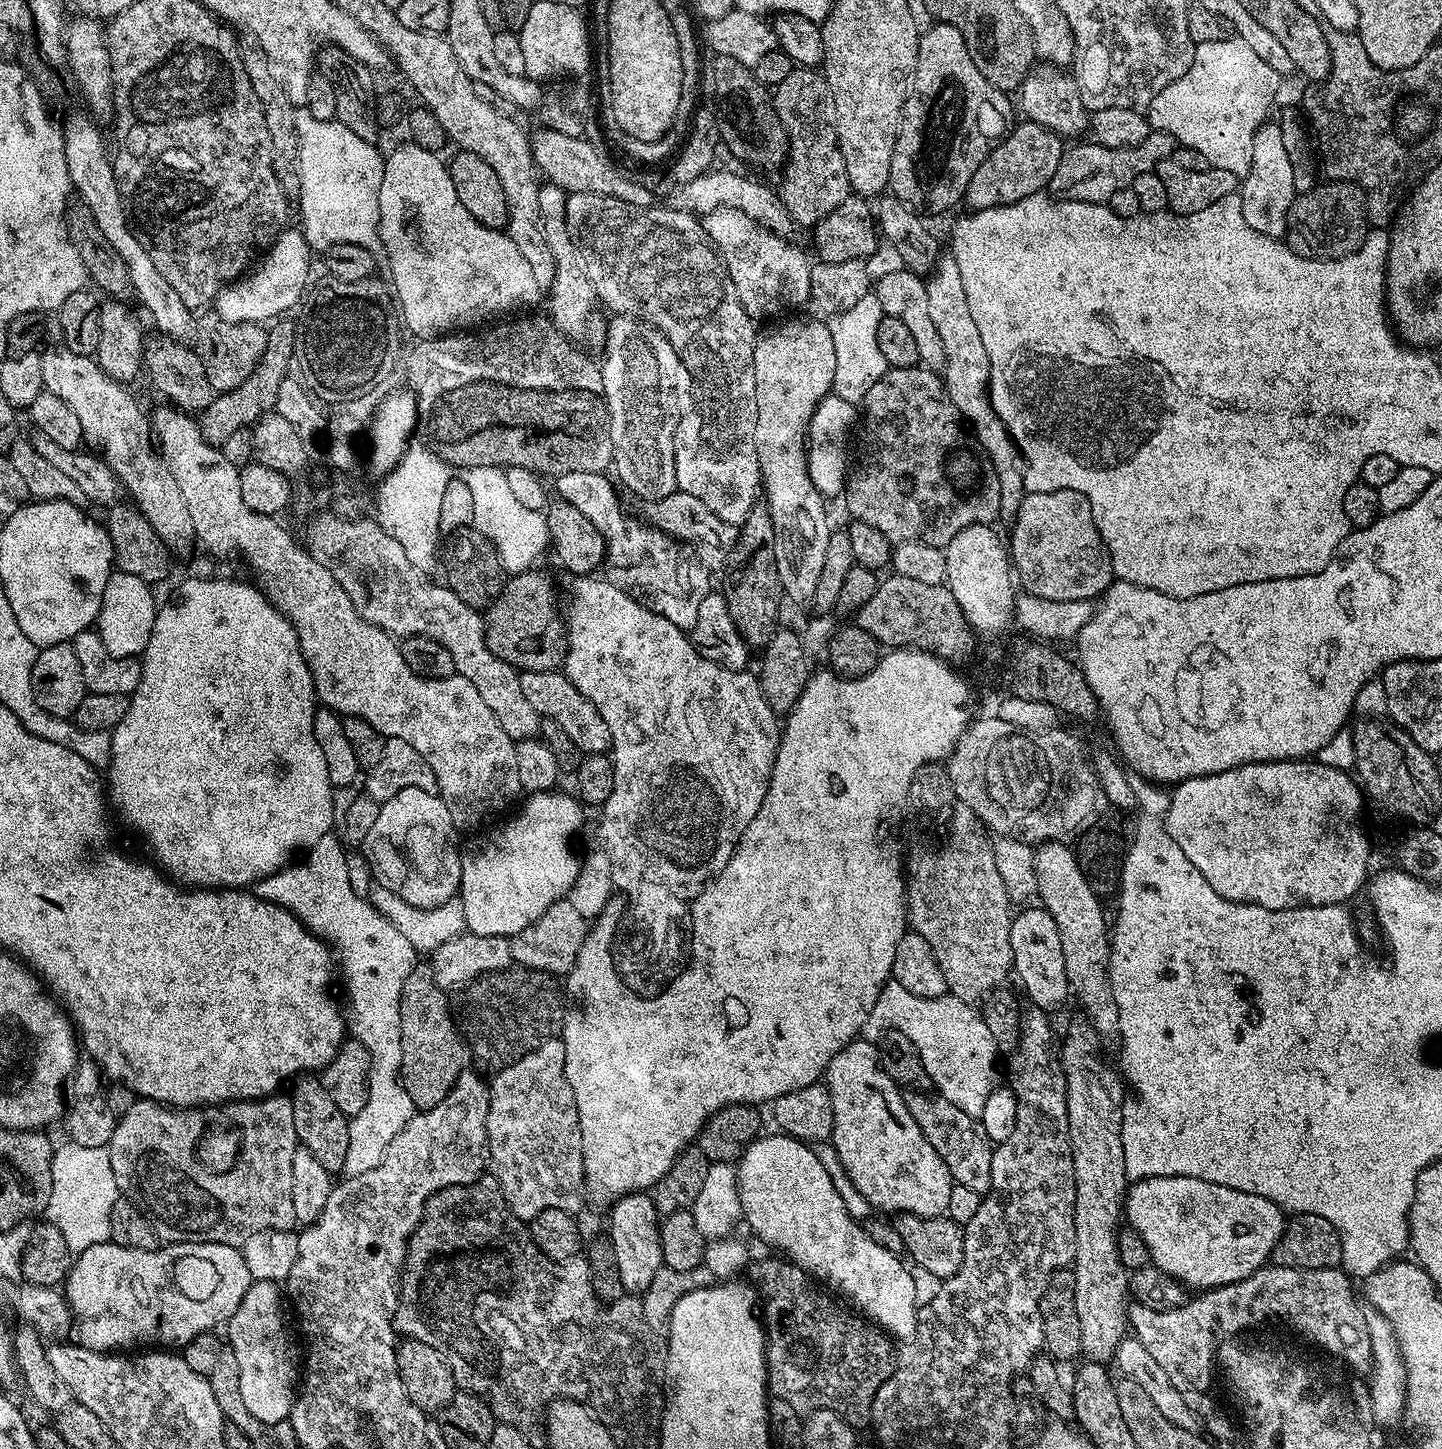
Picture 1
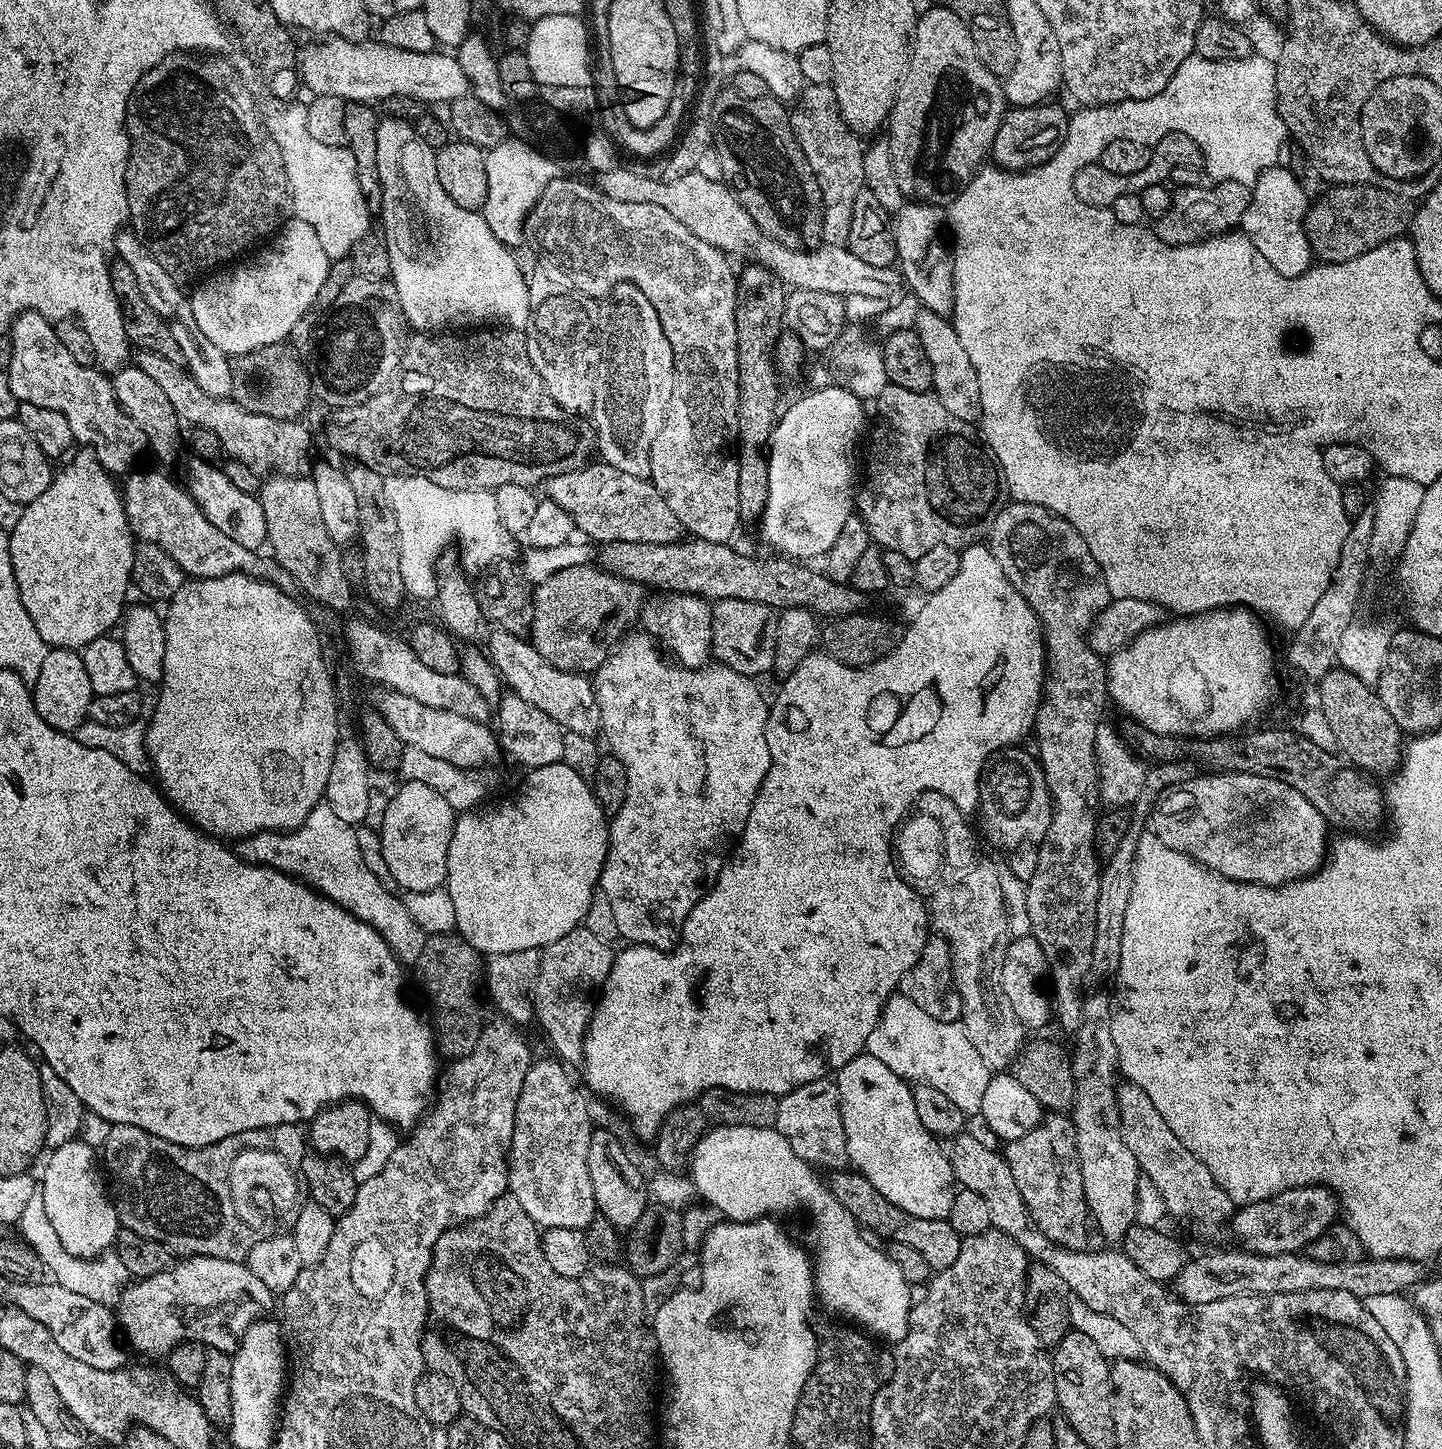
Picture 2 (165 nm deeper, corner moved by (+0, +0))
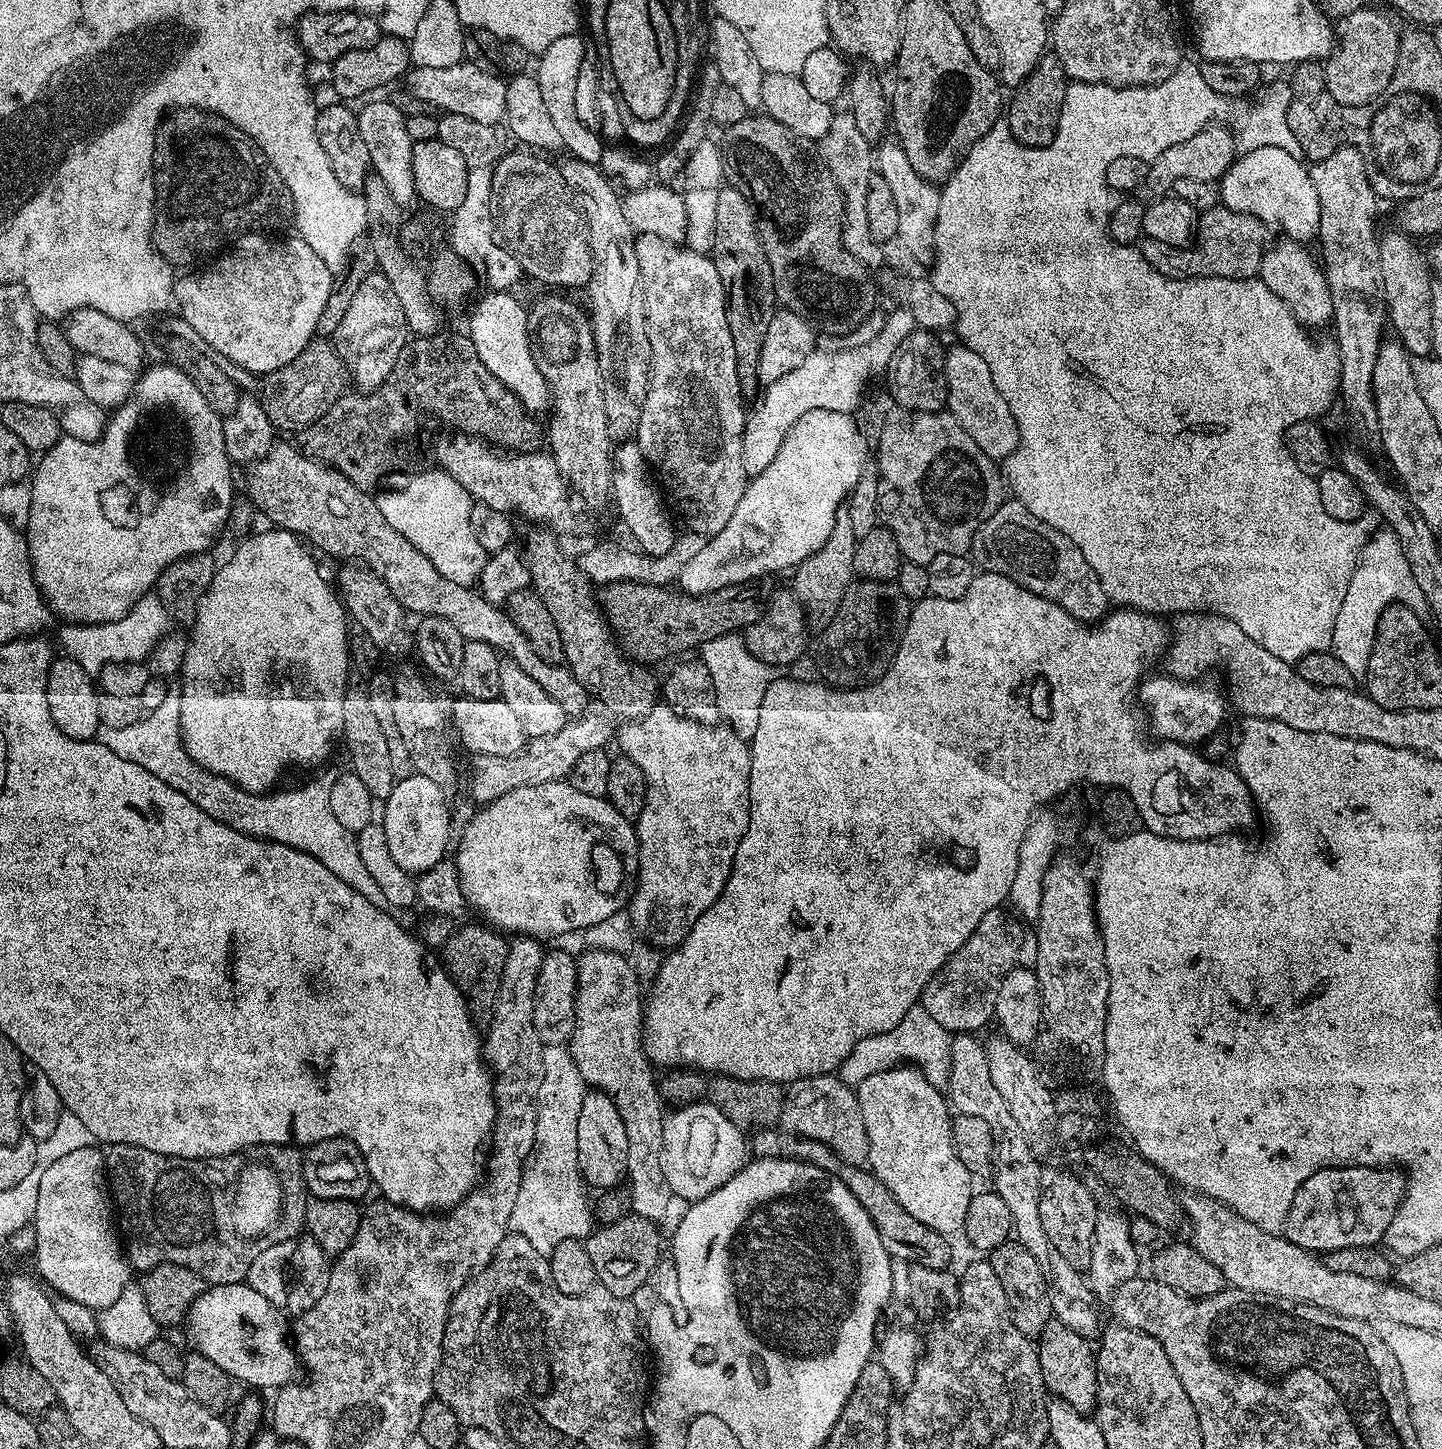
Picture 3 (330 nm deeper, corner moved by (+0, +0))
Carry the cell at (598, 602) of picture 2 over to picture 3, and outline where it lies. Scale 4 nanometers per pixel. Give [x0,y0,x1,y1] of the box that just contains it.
[598,575,774,666]

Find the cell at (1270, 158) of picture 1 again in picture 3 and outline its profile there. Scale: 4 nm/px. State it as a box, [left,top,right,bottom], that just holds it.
[1258,239,1334,329]

